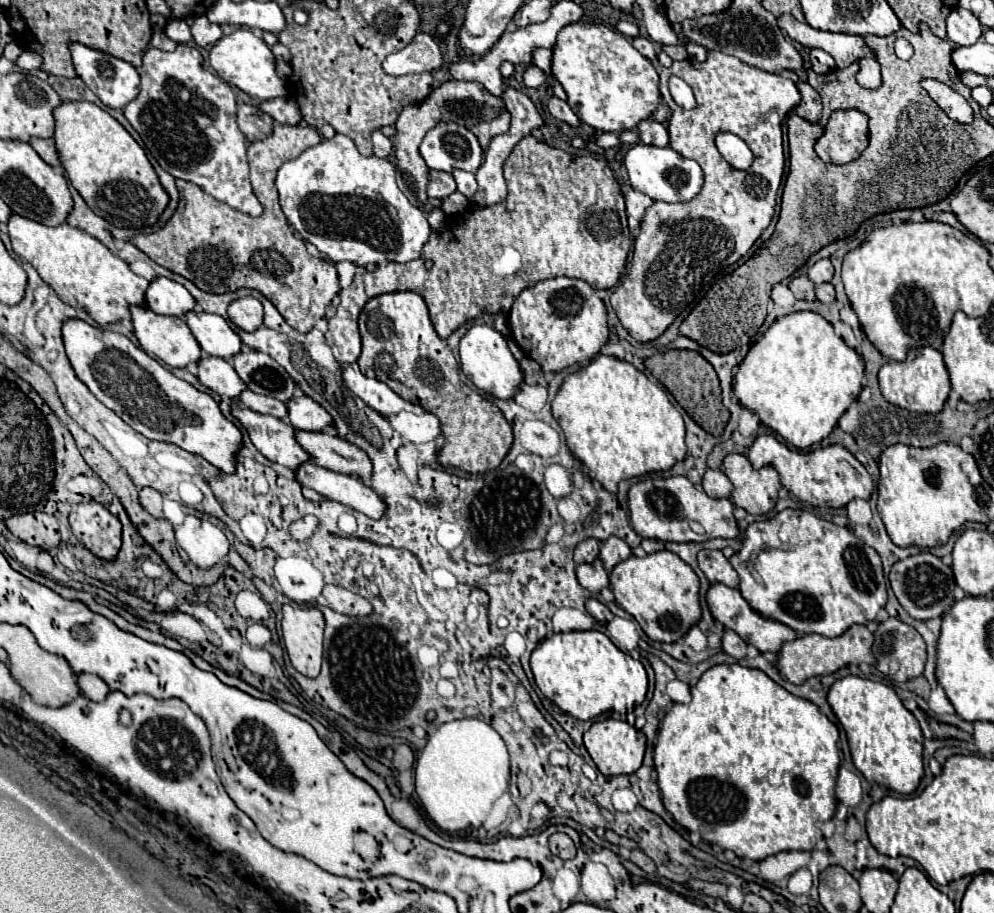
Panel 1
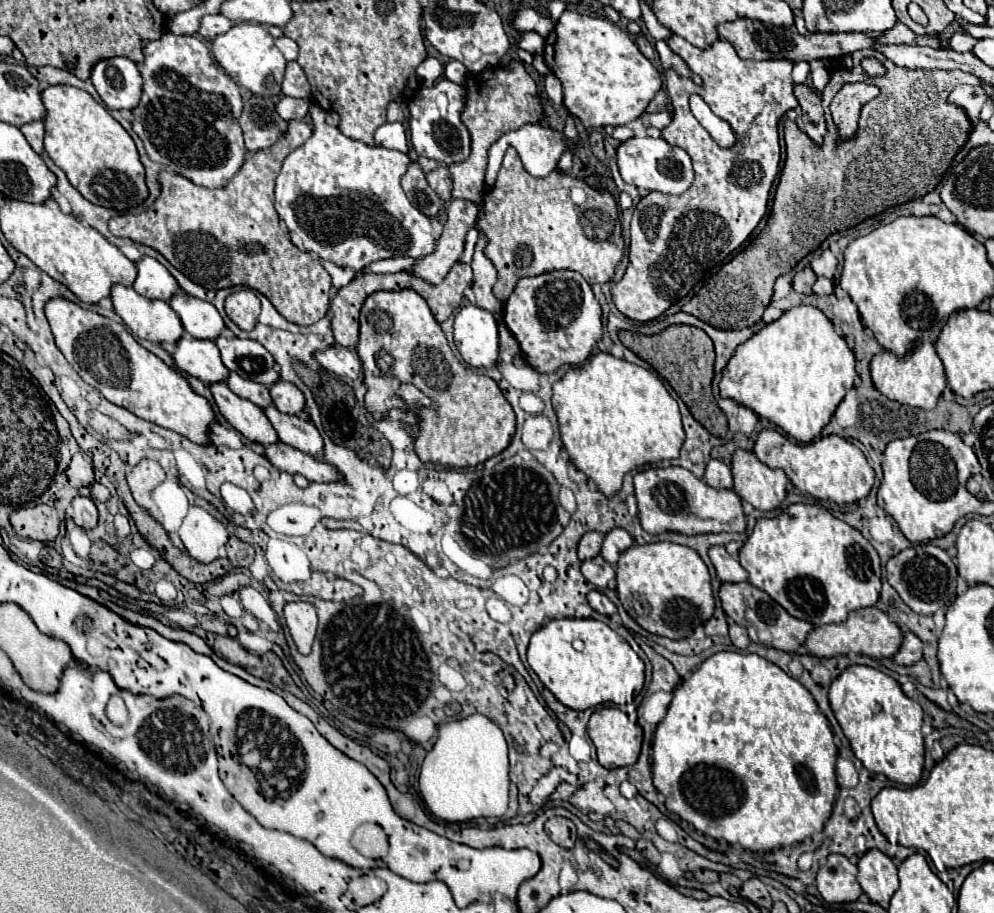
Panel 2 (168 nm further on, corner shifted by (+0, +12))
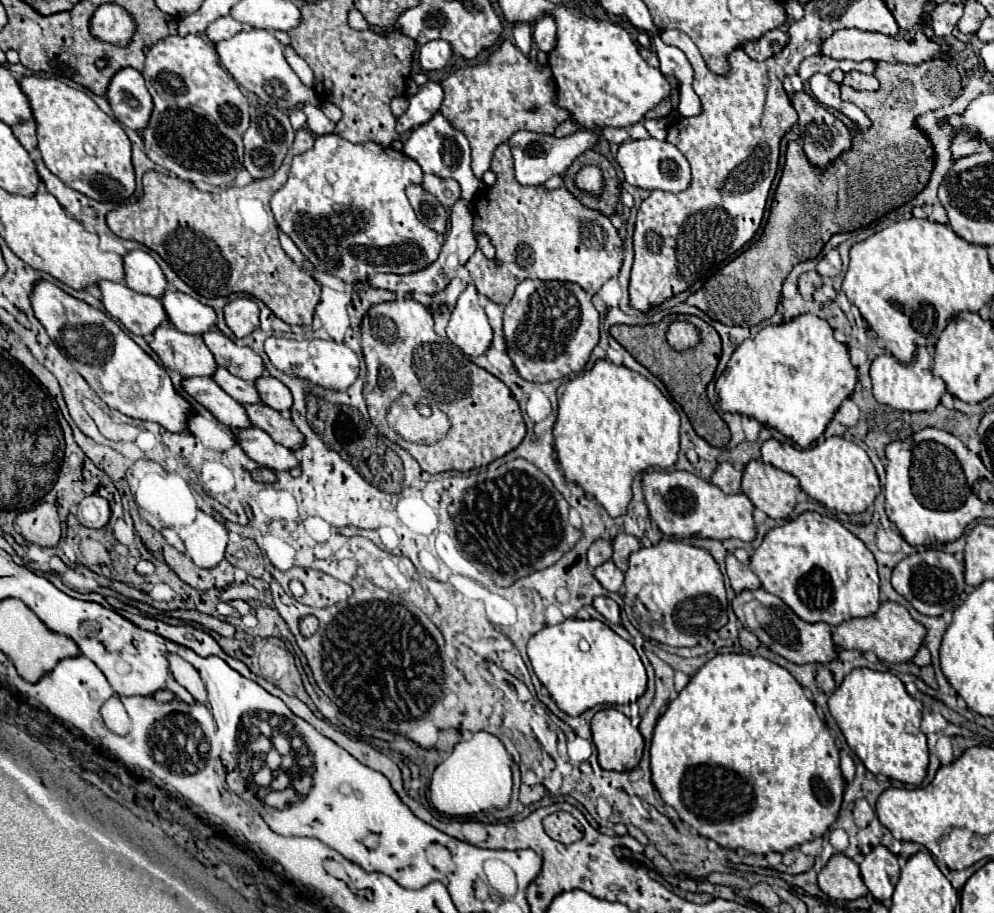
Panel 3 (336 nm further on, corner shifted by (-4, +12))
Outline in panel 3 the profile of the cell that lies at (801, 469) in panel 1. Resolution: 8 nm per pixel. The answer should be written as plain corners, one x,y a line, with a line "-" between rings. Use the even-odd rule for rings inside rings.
828,437
822,443
816,443
808,449
794,447
790,443
780,443
776,439
768,439
762,445
762,461
770,463
800,481
802,491
814,499
824,503
828,509
836,509
842,513
862,513
868,505
874,503
880,493
878,473
862,447
844,437

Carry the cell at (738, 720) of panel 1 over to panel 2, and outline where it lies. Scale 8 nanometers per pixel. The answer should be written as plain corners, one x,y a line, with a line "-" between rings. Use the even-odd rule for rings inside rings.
722,651
708,657
692,677
680,683
680,687
674,691
672,703
668,707
666,717
658,723
654,731
654,745
652,745
652,779
654,787
664,795
664,805
668,811
676,813
680,819
686,819
690,825
694,825
698,831
702,831
708,837
724,839
730,845
740,845
748,851
772,851
776,847
802,843
804,839
812,837
814,833
820,833
824,823
828,821
834,799
838,793
836,783
836,745
832,741
832,731
828,725
828,719
820,711
820,707
814,703
810,691
802,687
794,677
786,675
778,665
770,663
768,659
762,659
760,655
752,653
734,653
734,651

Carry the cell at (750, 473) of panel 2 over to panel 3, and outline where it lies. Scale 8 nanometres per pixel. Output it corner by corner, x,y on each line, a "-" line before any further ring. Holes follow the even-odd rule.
752,459
742,477
742,493
772,519
786,519
800,493
798,479
782,469

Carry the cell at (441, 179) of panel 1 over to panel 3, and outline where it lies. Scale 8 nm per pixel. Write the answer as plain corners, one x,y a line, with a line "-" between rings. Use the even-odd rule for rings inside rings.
426,173
424,181
422,181
422,187
428,193
432,193
446,207
452,207
462,197
462,191
460,191
458,183
454,183
454,179
442,179
438,175

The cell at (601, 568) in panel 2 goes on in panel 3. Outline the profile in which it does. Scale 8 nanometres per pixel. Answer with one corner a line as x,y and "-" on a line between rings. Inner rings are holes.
606,561
606,563
598,565
594,569
594,577
608,591
618,591
620,585
622,585
622,581
624,581
624,573
612,561

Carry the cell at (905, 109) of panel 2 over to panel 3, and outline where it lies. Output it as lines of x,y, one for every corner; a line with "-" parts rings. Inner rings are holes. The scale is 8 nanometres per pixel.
878,61
874,75
876,75
876,79
880,81
880,89
878,89
878,91
854,91
854,89
848,87
848,85
840,85
842,101
850,101
850,103
858,105
858,107
868,115
868,119
872,121
872,125
870,125
868,129
852,131
852,147
850,147
850,151
844,151
838,159
834,159
828,169
814,167
814,165
806,159
806,153
802,151
802,145
800,145
798,141
790,141
790,143
788,143
788,149
786,149
786,165
784,165
784,171
782,171
782,177
780,177
780,183
778,183
778,189
776,189
776,195
774,195
774,201
772,201
772,207
770,207
770,217
768,217
768,223
766,223
766,227
764,227
764,233
762,233
760,239
758,239
756,243
752,243
742,255
738,255
732,263
728,263
724,269
720,269
716,275
712,275
712,277
704,283
704,287
702,287
700,291
692,293
692,295
686,299
688,305
698,307
698,309
704,311
708,317
712,317
714,321
720,321
720,323
724,323
724,325
740,325
740,327
742,327
742,325
744,325
744,327
758,325
760,321
766,321
766,319
770,319
770,317
776,313
776,305
778,305
778,301
780,301
780,287
782,287
784,279
788,277
788,273
792,271
794,265
798,265
800,261
814,259
814,257
822,251
822,249
820,249
822,243
826,243
834,233
862,229
862,227
866,227
866,225
878,221
878,219
884,217
886,213
894,211
896,207
900,207
900,205
912,201
920,191
924,191
924,187
926,187
928,181
930,181
930,175
932,175
932,169
934,169
934,157
936,157
936,155
934,155
932,143
916,128
916,120
920,115
924,115
924,113
928,113
928,111
934,111
934,109
938,109
938,107
942,107
942,105
950,105
950,101
954,101
954,97
960,95
960,89
962,89
962,85
960,85
960,73
958,73
956,67
936,69
936,63
934,63
934,61
922,63
922,65
918,65
918,67
912,67
912,65
890,65
890,63
880,63
880,61

